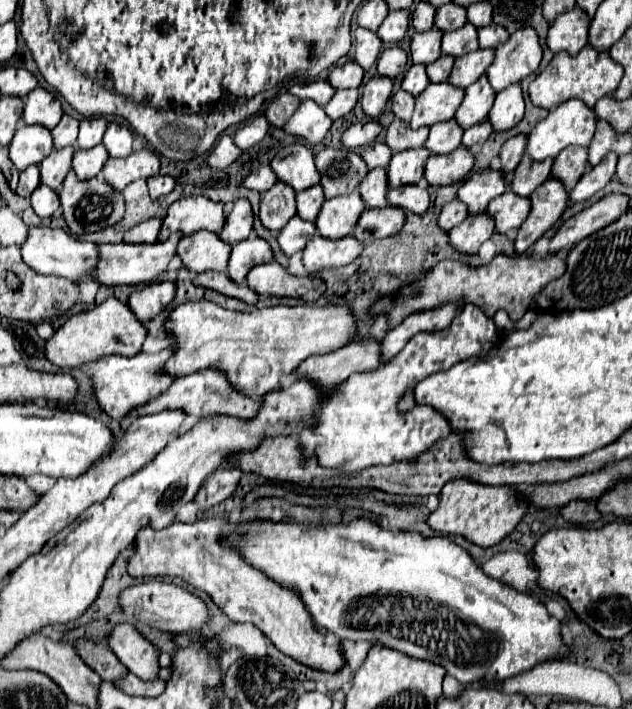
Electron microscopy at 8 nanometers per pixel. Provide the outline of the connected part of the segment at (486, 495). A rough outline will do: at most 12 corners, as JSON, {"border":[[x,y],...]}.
{"border":[[464,479],[440,491],[426,523],[492,547],[526,513],[516,489]]}

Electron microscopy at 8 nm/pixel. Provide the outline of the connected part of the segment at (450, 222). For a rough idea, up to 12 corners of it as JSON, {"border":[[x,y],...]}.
{"border":[[460,201],[446,203],[438,227],[450,231],[468,217]]}

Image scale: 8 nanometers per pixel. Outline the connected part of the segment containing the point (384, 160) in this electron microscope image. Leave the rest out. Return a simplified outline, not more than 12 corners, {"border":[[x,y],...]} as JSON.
{"border":[[384,143],[362,149],[368,169],[388,165],[392,151]]}

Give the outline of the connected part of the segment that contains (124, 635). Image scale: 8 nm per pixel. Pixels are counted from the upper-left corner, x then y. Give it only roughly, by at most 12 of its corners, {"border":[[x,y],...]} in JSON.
{"border":[[130,623],[108,645],[136,677],[158,677],[158,651]]}

